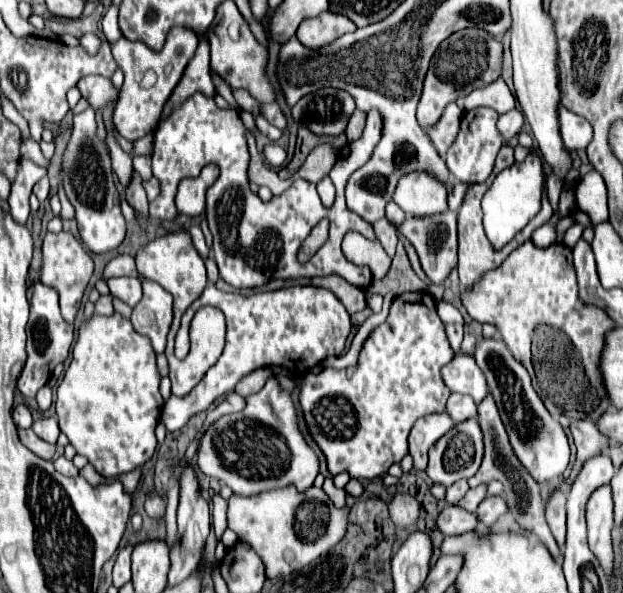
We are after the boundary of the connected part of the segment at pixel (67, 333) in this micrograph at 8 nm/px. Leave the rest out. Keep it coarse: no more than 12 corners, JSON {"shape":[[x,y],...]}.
{"shape":[[35,281],[29,303],[25,397],[67,359],[75,335],[59,295]]}

